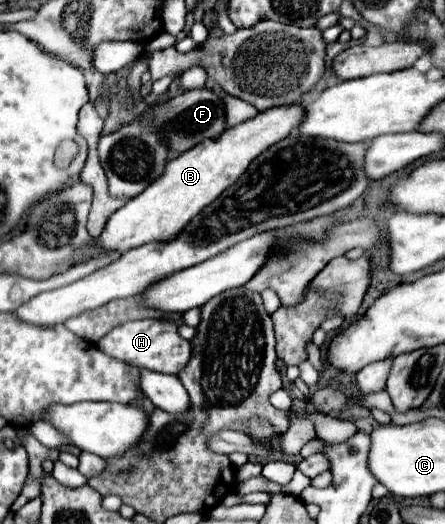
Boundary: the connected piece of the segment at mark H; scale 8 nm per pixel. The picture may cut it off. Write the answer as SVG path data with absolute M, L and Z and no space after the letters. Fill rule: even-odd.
M140 319L118 325L116 329L112 329L112 333L104 335L96 343L96 347L102 353L108 353L108 357L114 357L128 365L158 371L158 373L168 373L168 375L178 375L192 357L190 341L180 337L178 325L174 321L164 321L164 319Z

